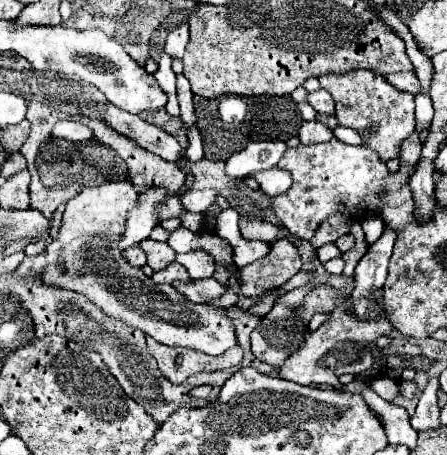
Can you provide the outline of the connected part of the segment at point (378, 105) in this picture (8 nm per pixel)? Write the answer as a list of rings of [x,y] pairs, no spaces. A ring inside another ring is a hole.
[[[350,70],[344,74],[326,74],[320,76],[320,86],[330,92],[330,96],[336,102],[336,118],[342,126],[356,128],[366,146],[376,150],[380,158],[386,162],[398,154],[398,148],[404,138],[408,138],[414,132],[416,120],[414,120],[414,96],[408,92],[402,92],[386,82],[386,76],[376,74],[372,70]]]

